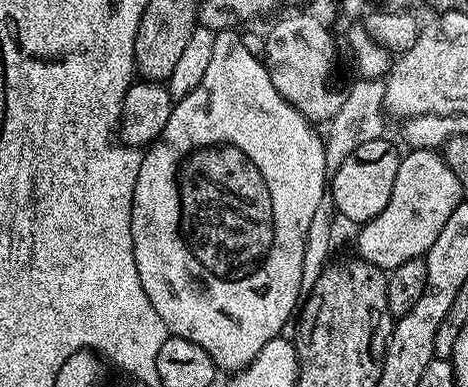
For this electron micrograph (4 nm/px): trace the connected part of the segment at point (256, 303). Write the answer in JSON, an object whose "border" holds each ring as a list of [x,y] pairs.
{"border":[[[225,29],[215,33],[215,45],[212,46],[212,60],[200,79],[200,87],[192,91],[183,101],[177,102],[168,119],[168,127],[143,152],[140,163],[140,175],[136,175],[136,191],[132,199],[132,247],[136,255],[136,271],[140,271],[140,283],[144,287],[144,295],[148,295],[148,303],[156,307],[156,315],[164,319],[167,330],[173,336],[183,337],[208,351],[219,370],[237,371],[246,368],[257,353],[264,348],[268,339],[279,336],[285,325],[291,324],[300,300],[300,275],[303,270],[303,256],[308,227],[311,226],[312,215],[320,199],[328,191],[328,172],[325,167],[325,147],[323,138],[317,133],[315,126],[292,107],[272,87],[272,79],[268,75],[262,57],[252,55],[248,47],[244,47],[242,33],[233,29]]]}

